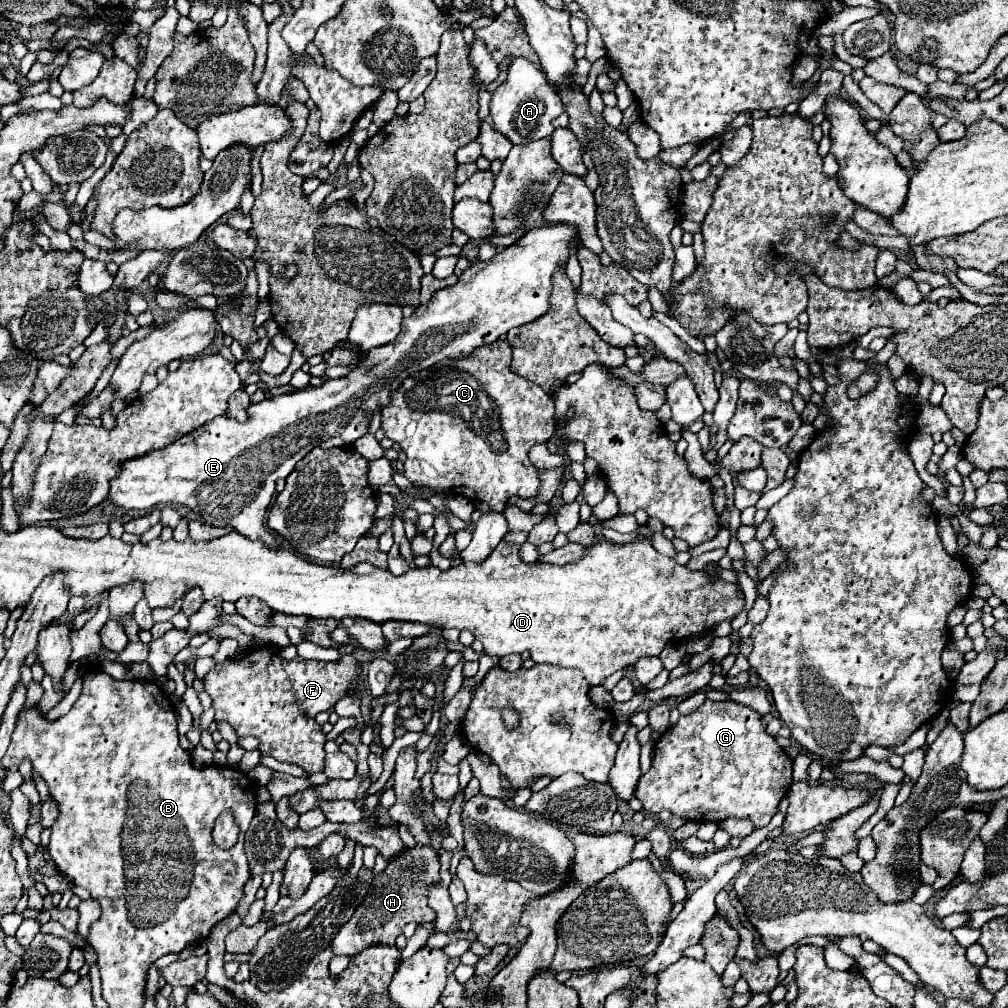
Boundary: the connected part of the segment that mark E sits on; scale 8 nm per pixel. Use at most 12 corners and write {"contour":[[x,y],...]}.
{"contour":[[572,224],[470,264],[346,376],[124,462],[110,500],[182,504],[270,548],[276,480],[352,446],[402,380],[548,310]]}

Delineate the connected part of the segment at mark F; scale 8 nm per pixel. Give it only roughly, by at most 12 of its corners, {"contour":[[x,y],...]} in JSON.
{"contour":[[250,648],[204,676],[216,720],[306,774],[324,770],[314,720],[354,688],[338,664]]}

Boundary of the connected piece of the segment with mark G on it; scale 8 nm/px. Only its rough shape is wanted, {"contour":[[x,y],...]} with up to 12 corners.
{"contour":[[706,700],[654,744],[646,814],[768,826],[792,758]]}

